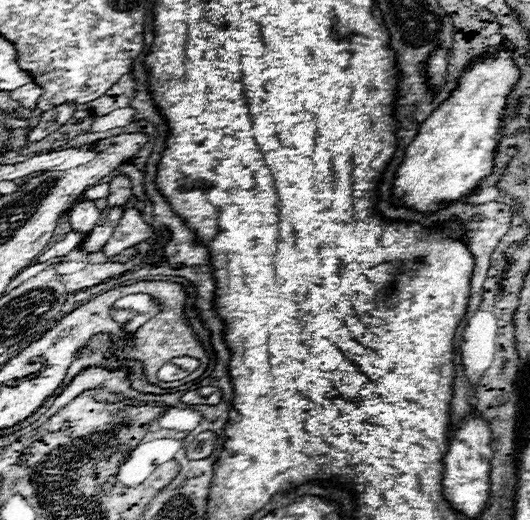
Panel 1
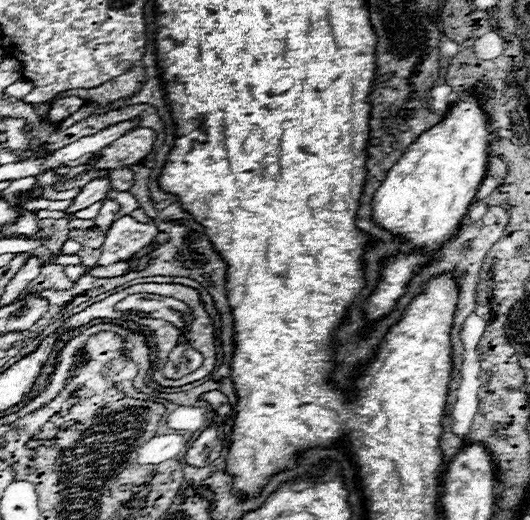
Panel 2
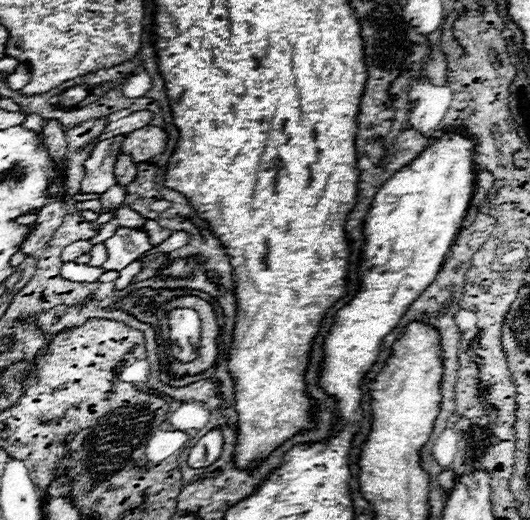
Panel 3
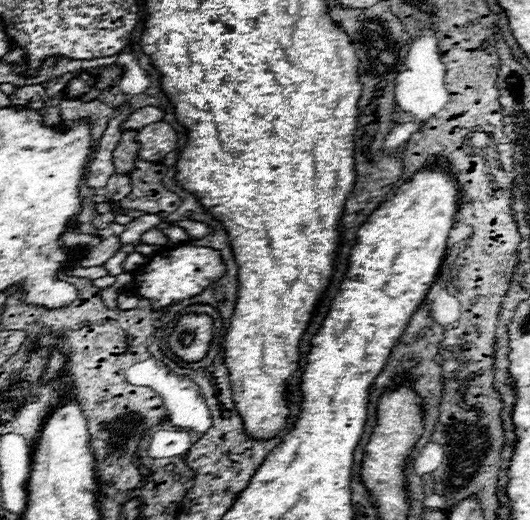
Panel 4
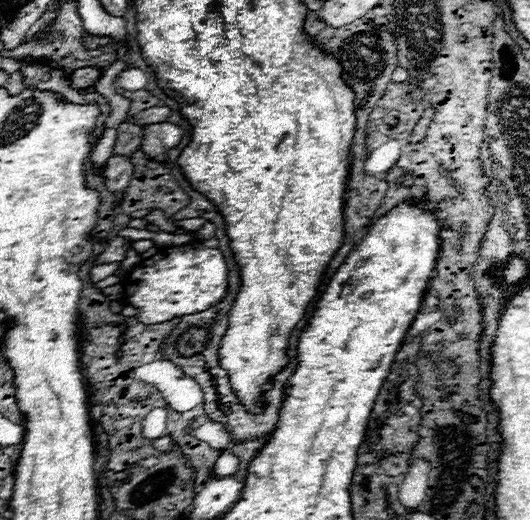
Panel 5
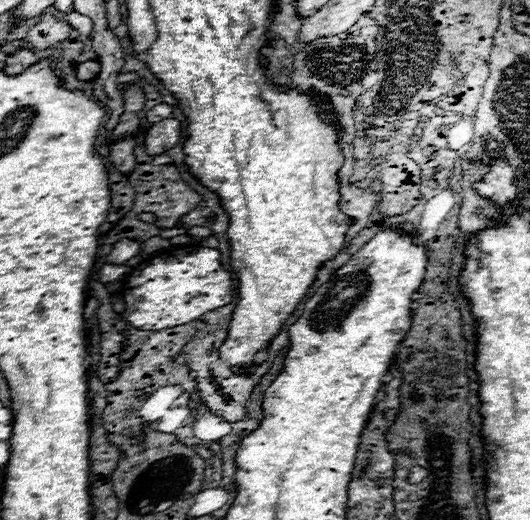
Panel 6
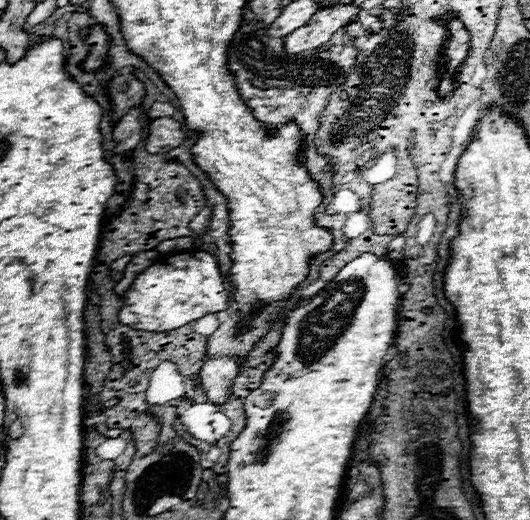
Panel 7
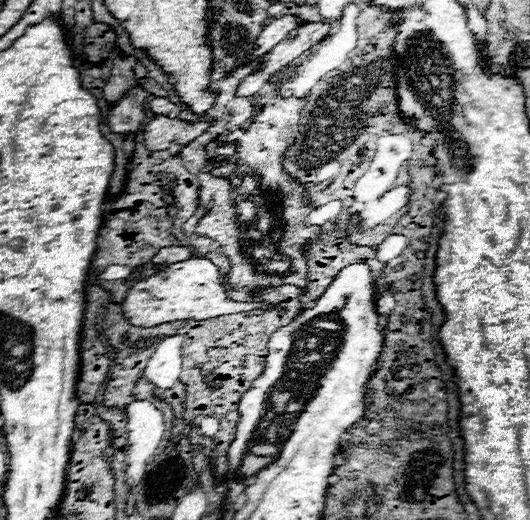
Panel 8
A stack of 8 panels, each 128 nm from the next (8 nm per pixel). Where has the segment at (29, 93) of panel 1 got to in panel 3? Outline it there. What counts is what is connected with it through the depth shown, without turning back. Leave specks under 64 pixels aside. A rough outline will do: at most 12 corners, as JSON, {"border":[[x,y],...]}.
{"border":[[22,62],[10,76],[8,86],[20,90],[30,80],[30,70]]}

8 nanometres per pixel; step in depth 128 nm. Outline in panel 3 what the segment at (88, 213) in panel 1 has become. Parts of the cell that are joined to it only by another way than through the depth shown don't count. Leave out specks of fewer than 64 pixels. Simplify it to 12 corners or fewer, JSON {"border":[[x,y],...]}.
{"border":[[124,136],[96,144],[80,192],[102,194],[116,182]]}

